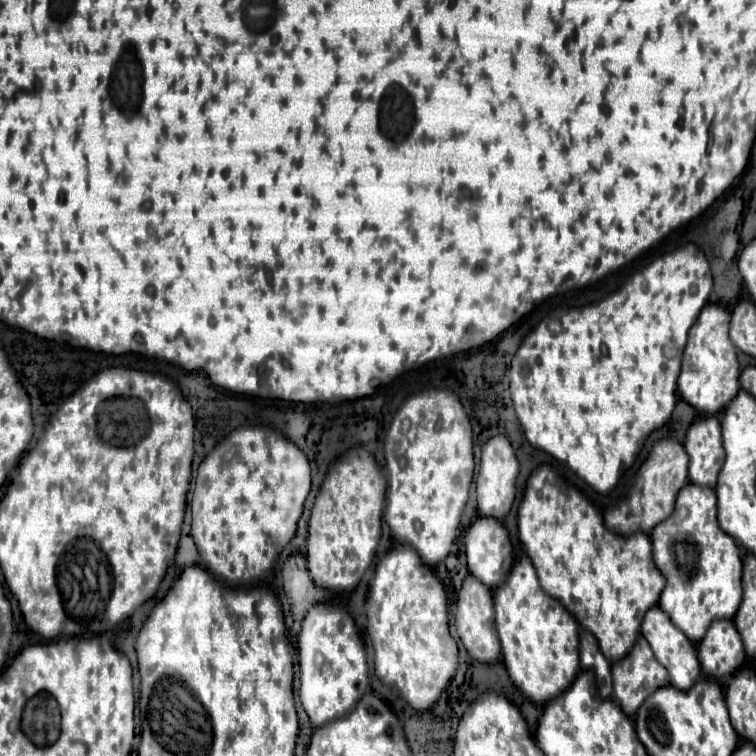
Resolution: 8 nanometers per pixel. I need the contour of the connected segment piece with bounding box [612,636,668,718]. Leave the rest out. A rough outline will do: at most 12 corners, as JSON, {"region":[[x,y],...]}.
{"region":[[644,636],[612,662],[614,700],[632,718],[668,670]]}

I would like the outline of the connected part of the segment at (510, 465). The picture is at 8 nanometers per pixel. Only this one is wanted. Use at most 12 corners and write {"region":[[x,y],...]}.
{"region":[[504,434],[482,446],[478,512],[502,520],[516,496],[518,460]]}

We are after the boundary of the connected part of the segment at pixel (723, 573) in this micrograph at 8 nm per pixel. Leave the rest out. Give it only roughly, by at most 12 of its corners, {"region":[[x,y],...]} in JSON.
{"region":[[688,482],[652,534],[660,608],[692,642],[742,600],[716,492]]}

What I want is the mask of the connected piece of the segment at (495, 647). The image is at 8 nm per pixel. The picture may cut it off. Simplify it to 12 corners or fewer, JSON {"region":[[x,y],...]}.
{"region":[[468,574],[456,632],[478,662],[500,658],[492,590]]}

